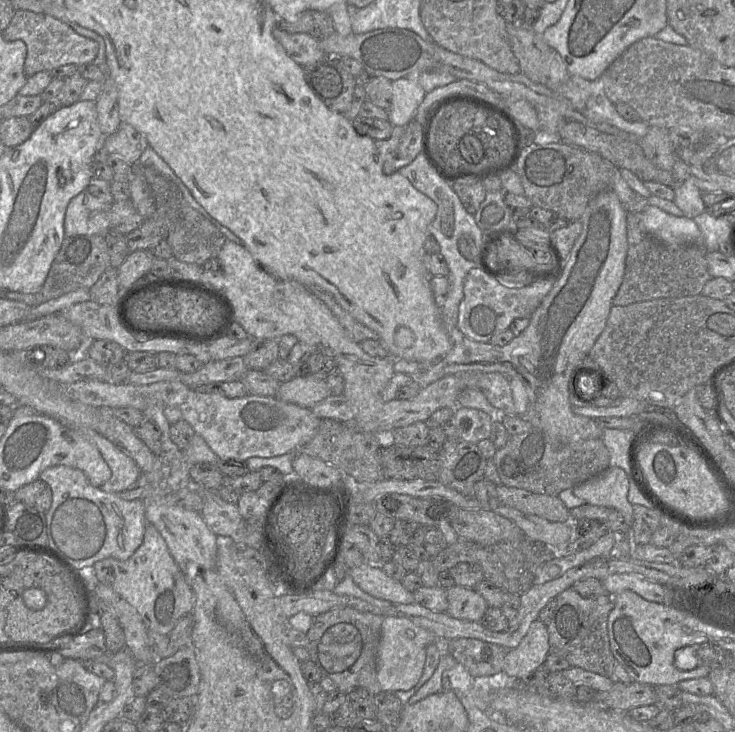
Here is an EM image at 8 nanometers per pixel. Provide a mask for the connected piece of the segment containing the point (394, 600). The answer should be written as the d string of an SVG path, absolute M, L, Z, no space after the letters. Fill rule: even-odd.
M364 561L361 565L350 569L349 574L360 589L375 598L392 604L415 603L413 593L408 591L401 581L389 577L372 563Z

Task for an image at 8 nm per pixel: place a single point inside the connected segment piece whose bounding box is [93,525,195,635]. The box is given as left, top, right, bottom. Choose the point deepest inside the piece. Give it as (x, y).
(150, 580)

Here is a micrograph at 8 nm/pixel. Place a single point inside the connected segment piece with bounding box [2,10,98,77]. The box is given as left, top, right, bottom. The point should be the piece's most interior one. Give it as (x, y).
(51, 43)

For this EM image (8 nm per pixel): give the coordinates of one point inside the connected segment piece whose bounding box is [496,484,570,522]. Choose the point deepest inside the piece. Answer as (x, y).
(549, 507)

